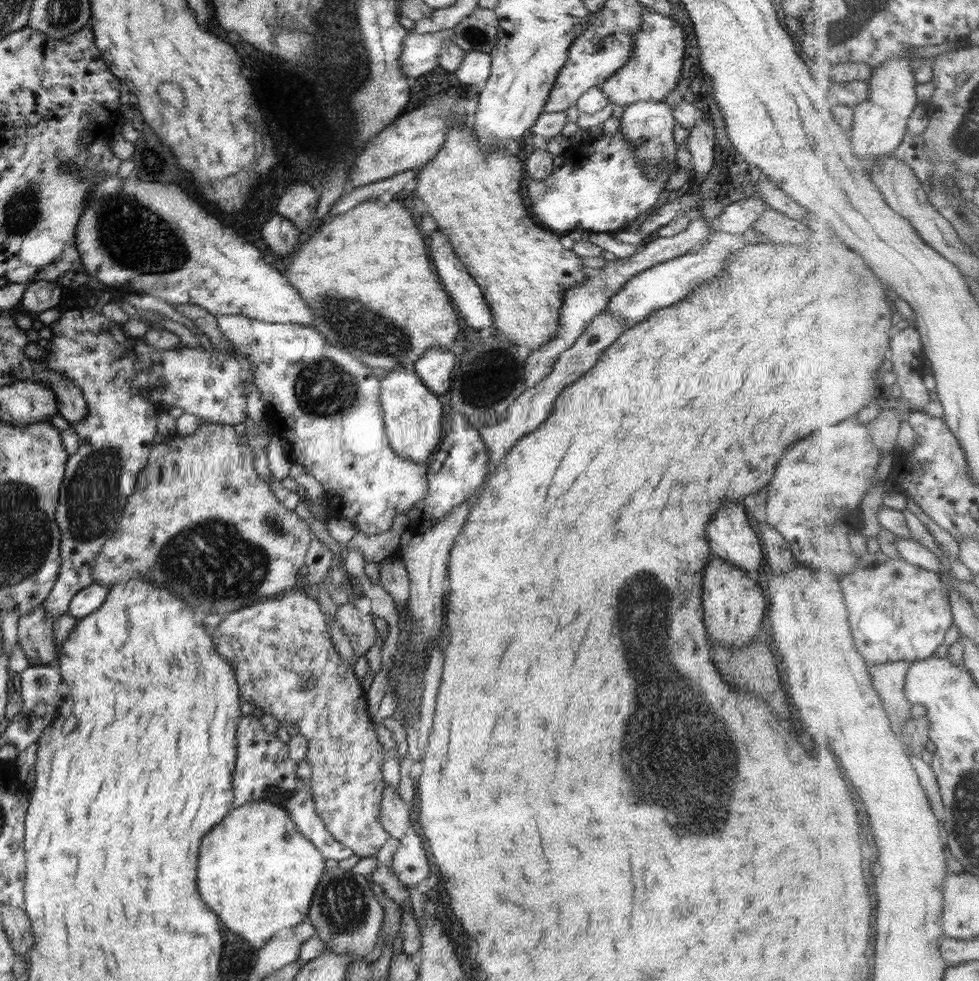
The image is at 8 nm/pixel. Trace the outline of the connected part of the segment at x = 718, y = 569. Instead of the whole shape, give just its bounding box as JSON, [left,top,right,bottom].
[702,556,766,648]

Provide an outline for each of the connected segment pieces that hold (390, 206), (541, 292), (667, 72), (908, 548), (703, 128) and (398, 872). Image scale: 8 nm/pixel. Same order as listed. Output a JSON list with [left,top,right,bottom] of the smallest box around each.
[[282,202,460,371],[411,122,589,351],[600,8,684,109],[897,536,942,573],[686,119,714,174],[391,832,431,887]]

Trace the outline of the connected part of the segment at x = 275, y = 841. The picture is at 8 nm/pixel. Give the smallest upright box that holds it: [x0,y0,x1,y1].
[198,800,326,949]

